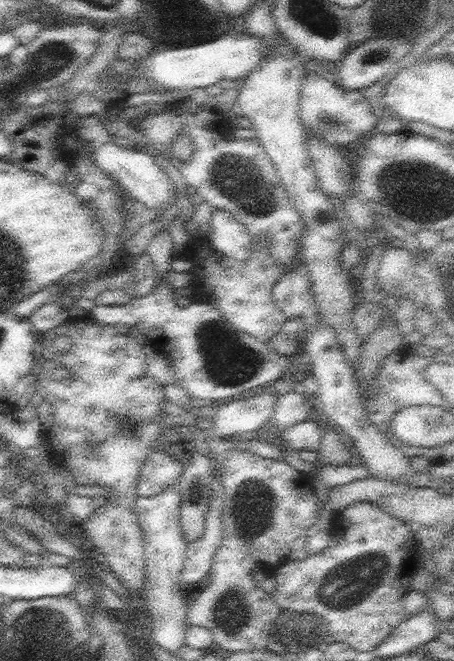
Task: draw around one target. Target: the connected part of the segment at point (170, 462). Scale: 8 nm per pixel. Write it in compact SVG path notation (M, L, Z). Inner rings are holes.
M155 450L148 455L140 468L136 492L141 498L161 494L171 484L177 484L181 469L175 467L175 461L164 452Z

